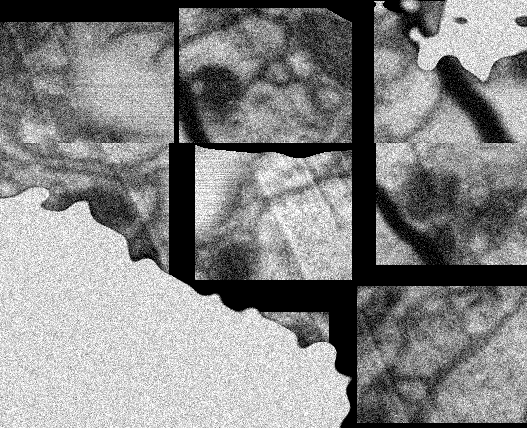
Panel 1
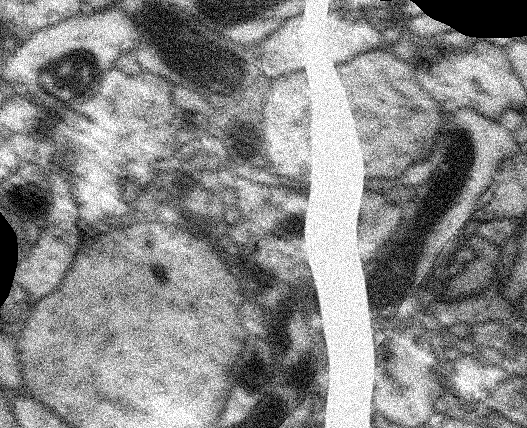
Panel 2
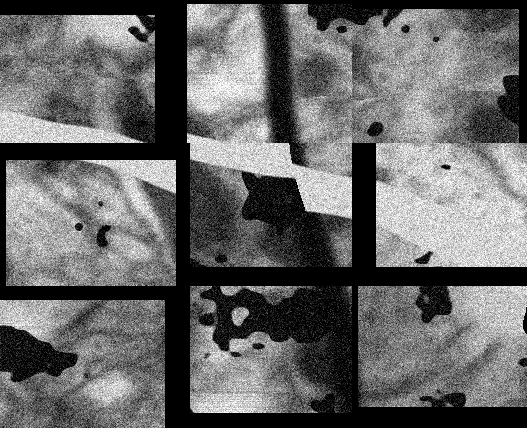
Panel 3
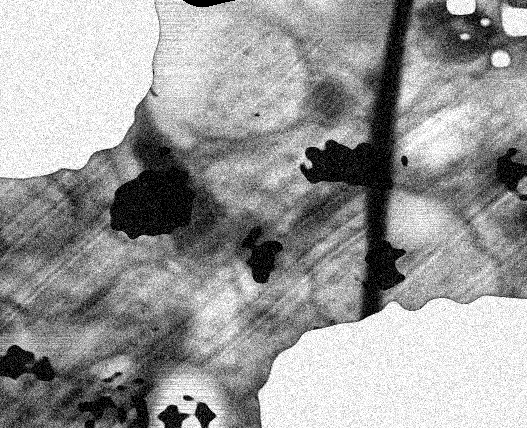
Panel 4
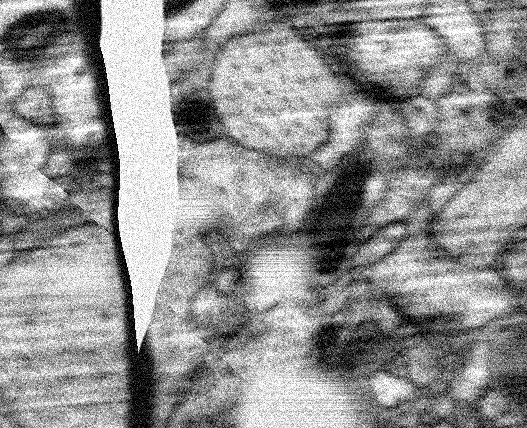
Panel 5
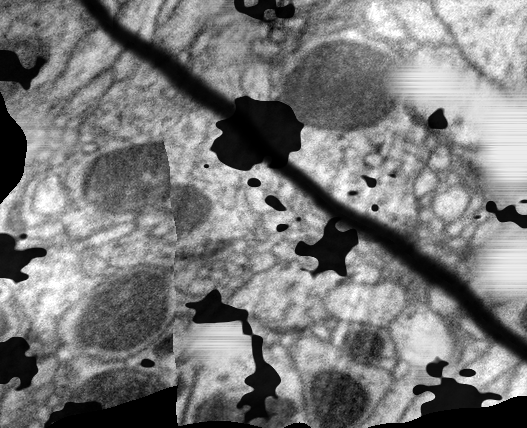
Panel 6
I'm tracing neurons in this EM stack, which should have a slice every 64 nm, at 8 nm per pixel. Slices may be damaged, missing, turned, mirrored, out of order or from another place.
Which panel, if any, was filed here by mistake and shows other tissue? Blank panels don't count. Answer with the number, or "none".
6

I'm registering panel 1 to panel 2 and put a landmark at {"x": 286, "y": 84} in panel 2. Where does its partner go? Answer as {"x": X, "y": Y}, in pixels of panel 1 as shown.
{"x": 275, "y": 206}

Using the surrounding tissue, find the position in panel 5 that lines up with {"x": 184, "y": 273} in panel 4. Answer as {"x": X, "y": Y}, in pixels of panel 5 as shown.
{"x": 331, "y": 290}

